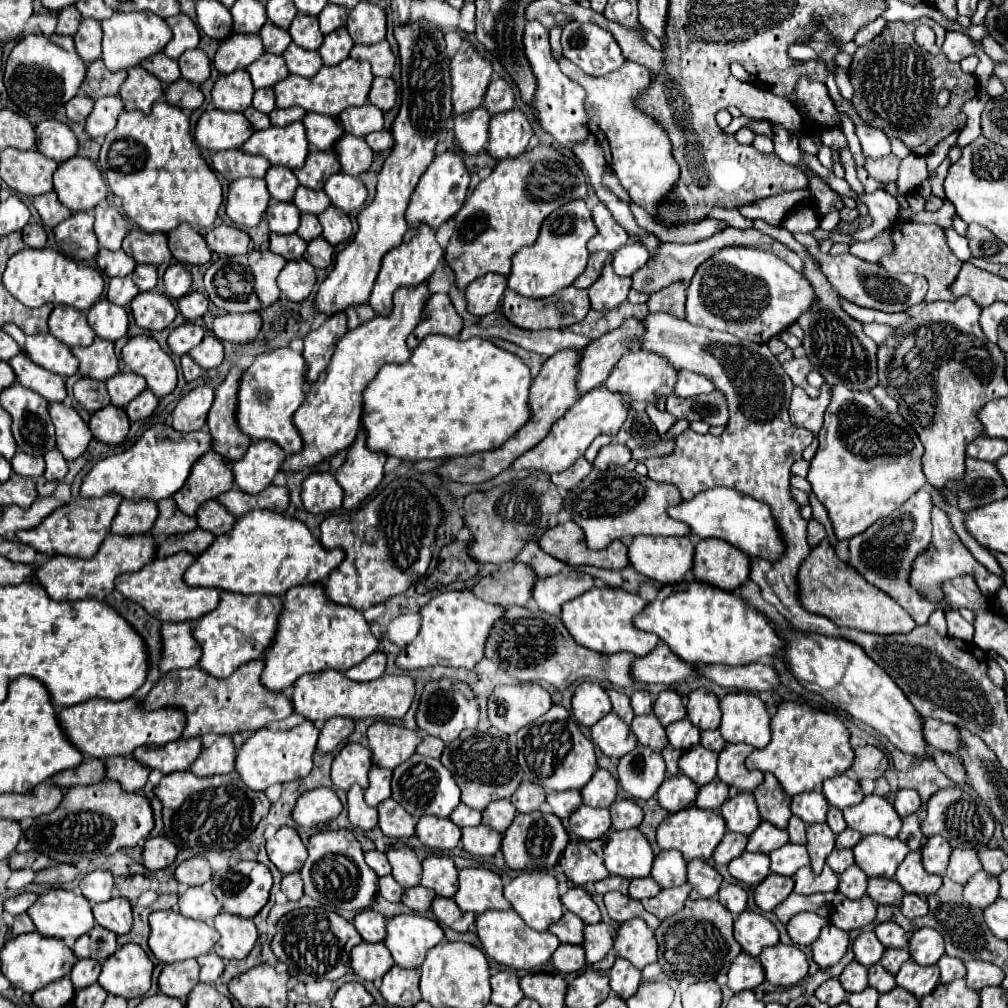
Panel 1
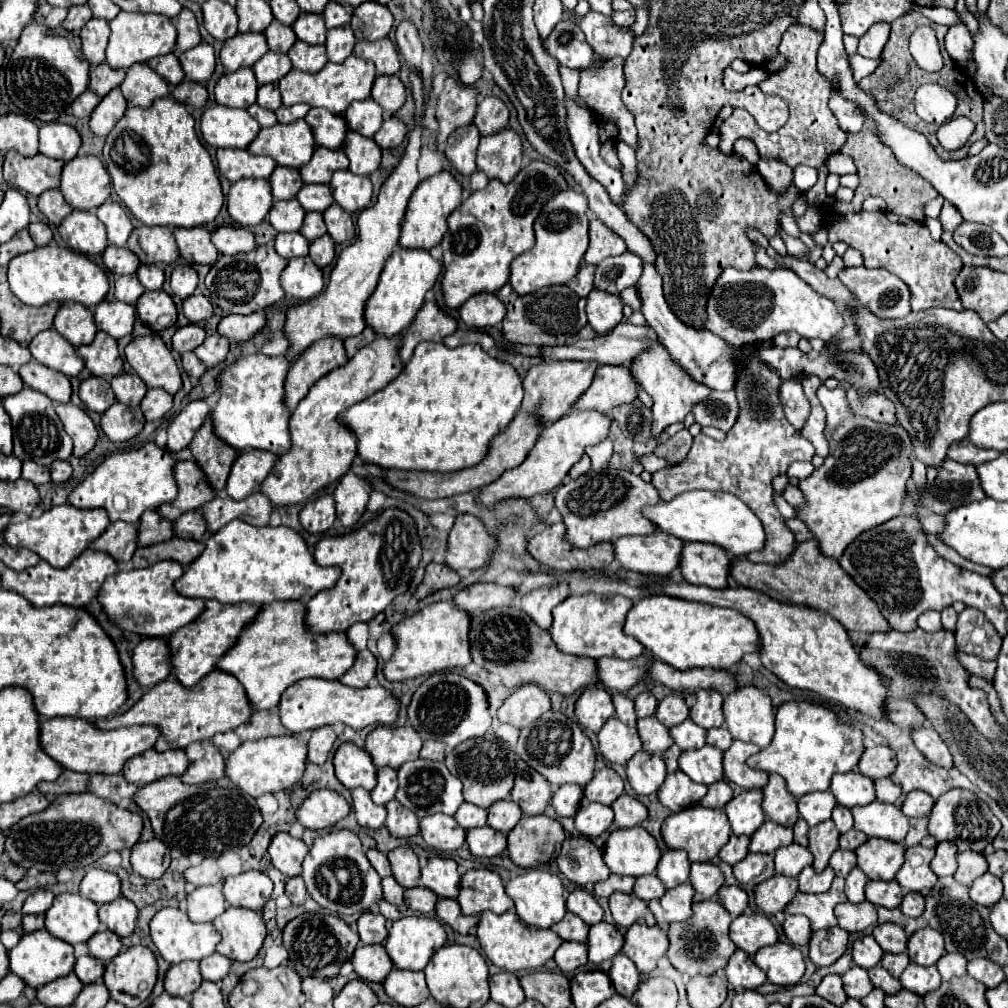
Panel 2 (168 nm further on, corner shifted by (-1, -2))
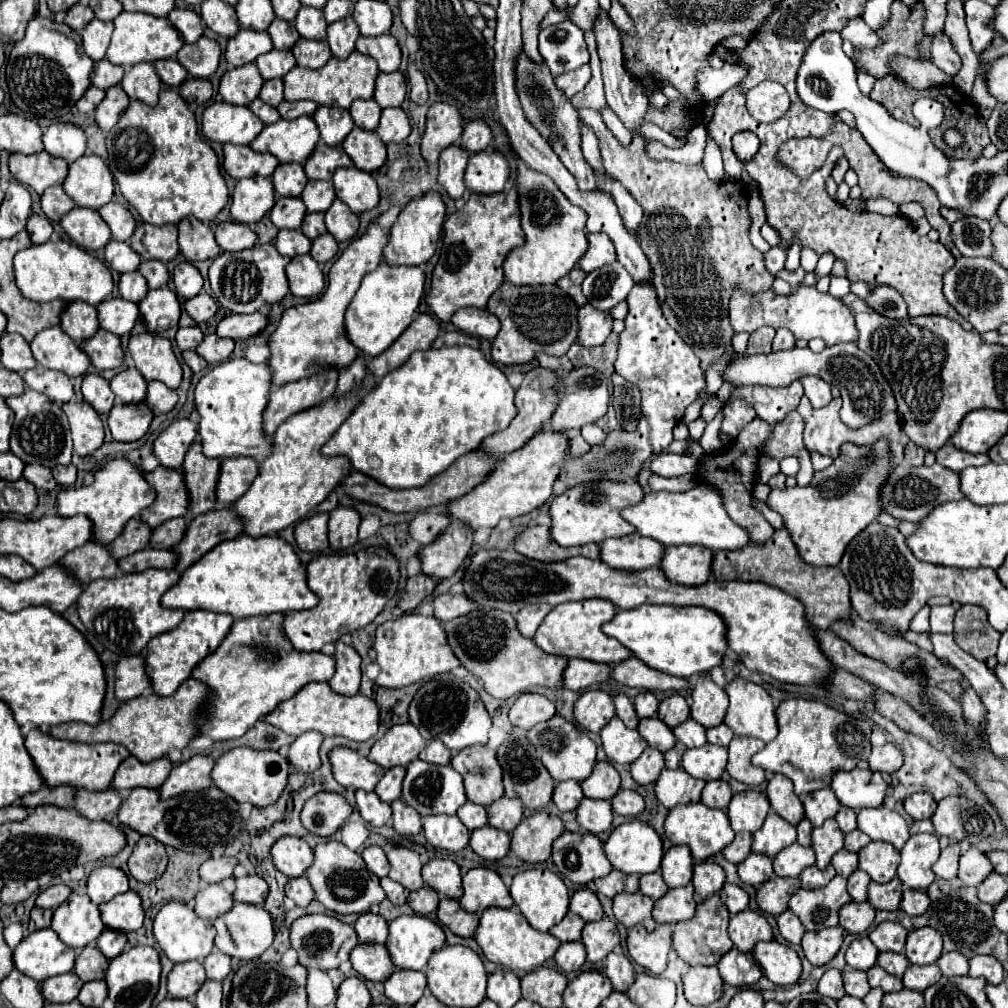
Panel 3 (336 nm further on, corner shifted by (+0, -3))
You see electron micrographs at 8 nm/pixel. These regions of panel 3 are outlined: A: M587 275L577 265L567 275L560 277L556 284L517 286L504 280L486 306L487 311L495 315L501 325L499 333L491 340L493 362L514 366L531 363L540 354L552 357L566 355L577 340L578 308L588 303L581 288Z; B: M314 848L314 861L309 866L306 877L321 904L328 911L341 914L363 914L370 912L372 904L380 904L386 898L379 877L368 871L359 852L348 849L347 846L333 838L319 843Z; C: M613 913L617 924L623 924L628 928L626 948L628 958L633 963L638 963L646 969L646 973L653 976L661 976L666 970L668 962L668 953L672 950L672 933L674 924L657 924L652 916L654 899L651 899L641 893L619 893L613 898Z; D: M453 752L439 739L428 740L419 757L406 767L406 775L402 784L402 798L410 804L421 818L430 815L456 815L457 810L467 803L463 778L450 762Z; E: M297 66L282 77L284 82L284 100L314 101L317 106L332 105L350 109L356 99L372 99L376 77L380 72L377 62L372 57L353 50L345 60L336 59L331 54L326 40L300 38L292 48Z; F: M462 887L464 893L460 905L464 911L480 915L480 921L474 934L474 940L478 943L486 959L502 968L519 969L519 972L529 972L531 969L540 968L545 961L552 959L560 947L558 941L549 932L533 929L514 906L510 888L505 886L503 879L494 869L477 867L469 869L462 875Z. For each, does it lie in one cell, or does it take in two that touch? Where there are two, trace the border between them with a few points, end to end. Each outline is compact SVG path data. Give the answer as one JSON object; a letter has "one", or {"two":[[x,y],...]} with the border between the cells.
{"A":{"two":[[556,283],[568,295],[578,307]]},"B":"one","C":{"two":[[658,924],[651,931],[648,931],[639,924],[635,924],[629,929]]},"D":{"two":[[418,758],[434,764],[449,765]]},"E":{"two":[[332,56],[323,66],[318,68],[297,66]]},"F":{"two":[[513,906],[509,908],[489,906],[480,916]]}}

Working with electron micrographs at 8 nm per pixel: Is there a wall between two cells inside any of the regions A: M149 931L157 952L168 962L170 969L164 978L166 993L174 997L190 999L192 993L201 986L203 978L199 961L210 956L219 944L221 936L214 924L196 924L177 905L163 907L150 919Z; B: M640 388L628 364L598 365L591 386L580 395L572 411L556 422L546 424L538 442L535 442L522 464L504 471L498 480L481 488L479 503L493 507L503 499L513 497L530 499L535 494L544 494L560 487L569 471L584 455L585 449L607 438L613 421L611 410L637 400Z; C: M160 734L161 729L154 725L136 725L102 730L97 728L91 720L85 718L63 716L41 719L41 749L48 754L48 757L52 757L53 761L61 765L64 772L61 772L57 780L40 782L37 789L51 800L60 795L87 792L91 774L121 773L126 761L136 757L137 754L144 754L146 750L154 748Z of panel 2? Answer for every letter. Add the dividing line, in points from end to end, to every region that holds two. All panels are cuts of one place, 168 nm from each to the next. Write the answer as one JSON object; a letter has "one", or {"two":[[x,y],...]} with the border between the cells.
{"A":{"two":[[198,961],[185,960],[170,965]]},"B":{"two":[[573,409],[597,409],[609,414]]},"C":{"two":[[64,769],[73,769],[77,772],[87,772],[90,774]]}}

